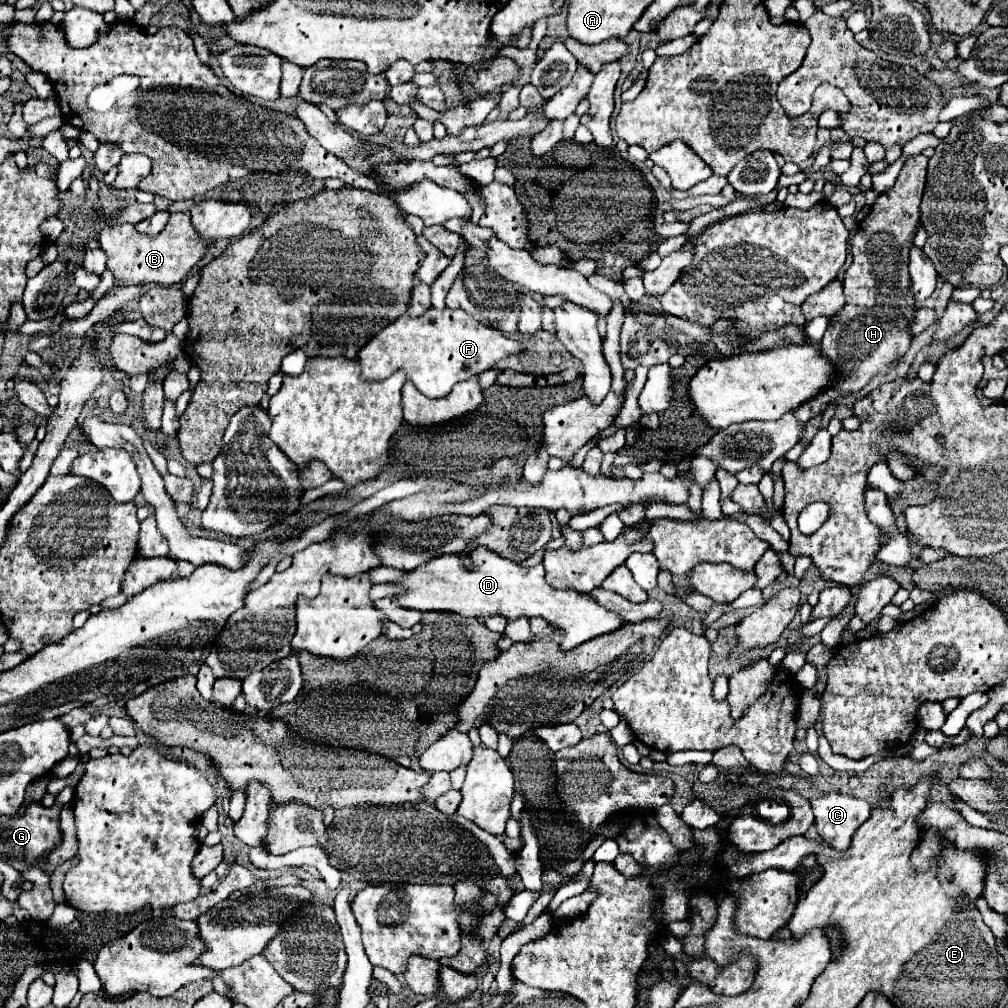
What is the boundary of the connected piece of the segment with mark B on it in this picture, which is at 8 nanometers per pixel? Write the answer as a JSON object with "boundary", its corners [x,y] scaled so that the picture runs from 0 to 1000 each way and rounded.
{"boundary":[[[170,211],[164,227],[154,235],[146,237],[138,233],[132,223],[112,223],[98,231],[98,245],[106,253],[106,267],[114,271],[114,283],[138,283],[141,281],[160,281],[170,283],[178,281],[203,253],[203,241],[193,237],[193,227],[189,225],[188,211]]]}

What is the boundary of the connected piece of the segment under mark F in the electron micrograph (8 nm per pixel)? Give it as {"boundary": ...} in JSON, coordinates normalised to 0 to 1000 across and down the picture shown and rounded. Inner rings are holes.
{"boundary":[[[426,305],[416,314],[408,314],[406,311],[394,314],[390,320],[386,320],[380,328],[376,328],[372,334],[366,336],[366,340],[362,340],[358,344],[354,356],[358,358],[360,376],[376,378],[376,376],[384,376],[394,366],[402,366],[404,374],[414,382],[414,386],[420,392],[424,392],[424,394],[439,394],[439,392],[443,392],[443,388],[447,388],[447,384],[451,380],[467,376],[467,374],[475,372],[477,368],[491,364],[493,358],[509,354],[509,352],[515,352],[519,348],[521,346],[519,346],[519,342],[515,338],[511,338],[507,334],[501,334],[491,324],[483,324],[483,322],[475,320],[473,316],[469,316],[459,307],[445,307],[445,305],[432,307],[432,305]]]}

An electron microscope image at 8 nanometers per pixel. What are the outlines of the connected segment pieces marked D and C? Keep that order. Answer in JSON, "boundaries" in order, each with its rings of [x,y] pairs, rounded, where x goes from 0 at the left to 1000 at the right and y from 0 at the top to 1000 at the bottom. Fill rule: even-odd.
{"boundaries":[[[[473,543],[467,549],[463,549],[463,553],[459,553],[459,549],[445,549],[426,555],[410,566],[402,566],[402,570],[392,576],[392,580],[398,582],[392,594],[400,598],[400,602],[410,606],[451,606],[457,612],[473,614],[491,608],[497,608],[503,614],[511,614],[515,610],[535,610],[543,614],[549,622],[561,624],[563,630],[557,636],[557,642],[561,644],[568,644],[580,638],[582,634],[588,634],[602,626],[610,626],[610,622],[618,618],[610,608],[600,606],[580,588],[547,582],[539,574],[537,561],[523,564],[505,555],[495,553],[483,543]],[[461,555],[467,555],[467,566],[461,563]]],[[[826,785],[807,787],[805,801],[813,828],[828,842],[840,842],[848,822],[864,809],[864,799],[858,793]]]]}

